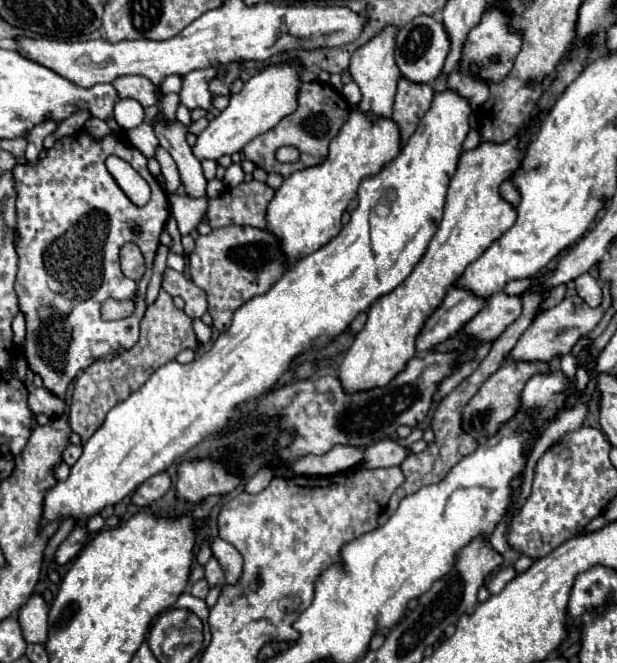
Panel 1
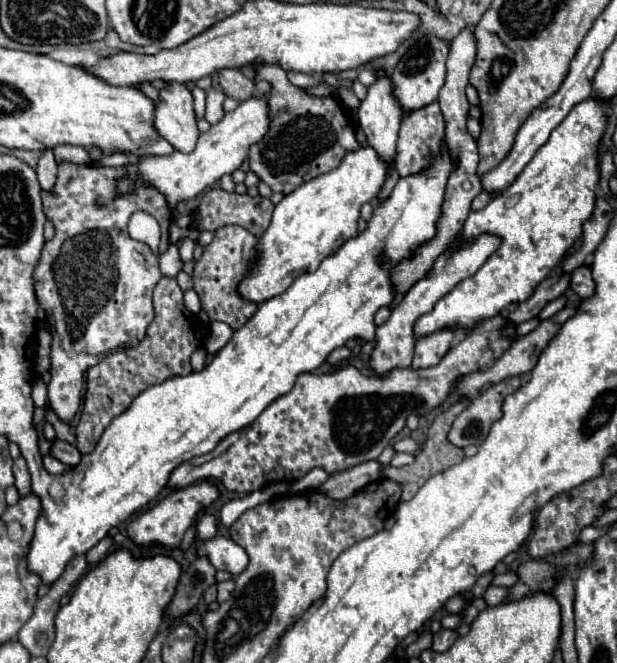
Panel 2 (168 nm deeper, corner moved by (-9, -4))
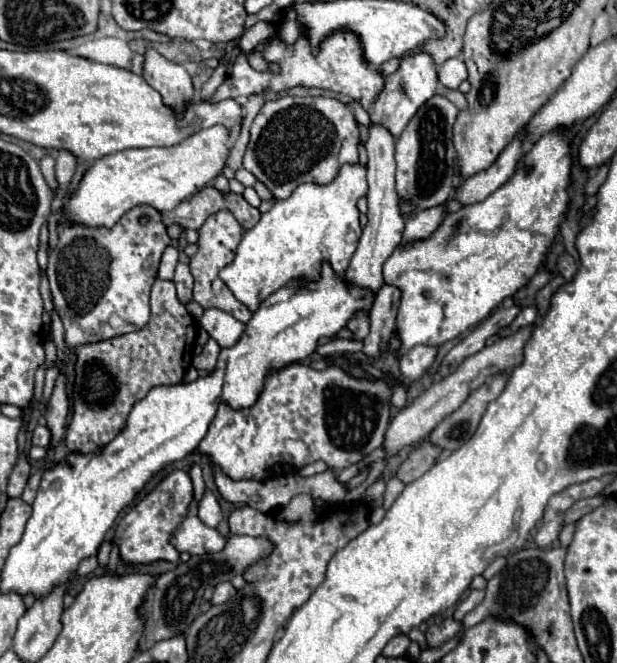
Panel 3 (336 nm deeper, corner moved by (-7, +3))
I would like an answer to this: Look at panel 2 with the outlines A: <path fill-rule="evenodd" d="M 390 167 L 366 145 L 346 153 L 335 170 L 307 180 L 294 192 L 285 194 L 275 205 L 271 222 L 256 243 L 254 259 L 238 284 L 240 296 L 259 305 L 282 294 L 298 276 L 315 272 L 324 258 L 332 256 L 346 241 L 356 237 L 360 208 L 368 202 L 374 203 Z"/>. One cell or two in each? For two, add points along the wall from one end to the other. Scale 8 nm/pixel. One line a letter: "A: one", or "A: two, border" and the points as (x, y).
A: one

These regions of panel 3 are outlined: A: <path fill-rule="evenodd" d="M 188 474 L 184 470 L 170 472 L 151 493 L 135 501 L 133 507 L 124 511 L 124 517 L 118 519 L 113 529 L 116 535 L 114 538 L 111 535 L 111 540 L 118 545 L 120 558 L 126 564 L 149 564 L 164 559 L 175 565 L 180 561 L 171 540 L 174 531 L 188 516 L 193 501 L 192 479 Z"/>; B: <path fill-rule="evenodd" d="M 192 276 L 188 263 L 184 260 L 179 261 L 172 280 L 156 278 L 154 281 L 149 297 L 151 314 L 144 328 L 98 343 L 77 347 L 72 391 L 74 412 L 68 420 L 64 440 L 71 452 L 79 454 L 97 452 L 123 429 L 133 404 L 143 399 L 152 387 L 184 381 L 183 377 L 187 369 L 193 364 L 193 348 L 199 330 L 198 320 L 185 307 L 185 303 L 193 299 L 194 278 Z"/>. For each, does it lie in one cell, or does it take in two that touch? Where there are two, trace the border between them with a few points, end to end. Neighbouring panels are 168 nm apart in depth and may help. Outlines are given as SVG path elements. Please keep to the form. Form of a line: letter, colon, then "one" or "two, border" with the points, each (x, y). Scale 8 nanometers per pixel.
A: one
B: two, border (173, 280), (176, 296), (184, 304)

